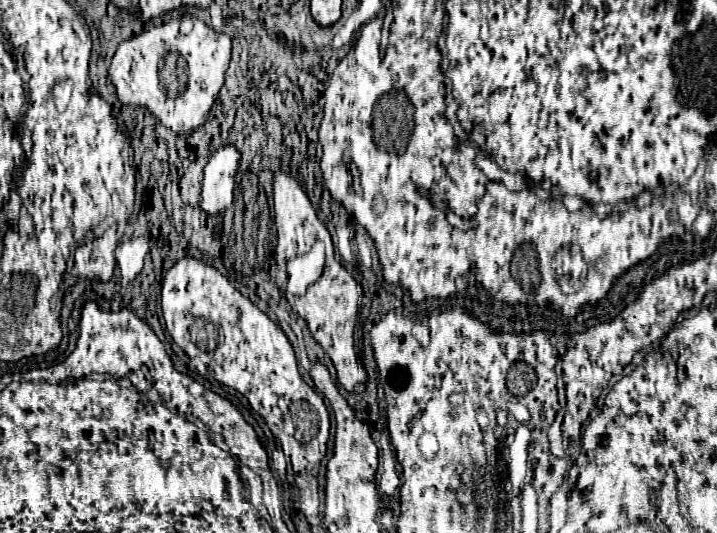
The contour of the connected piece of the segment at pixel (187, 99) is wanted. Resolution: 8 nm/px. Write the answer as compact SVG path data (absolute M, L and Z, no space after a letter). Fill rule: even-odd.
M191 17L191 31L181 35L179 19L175 19L175 21L163 23L163 25L159 25L159 27L151 27L151 29L147 29L147 31L135 35L135 37L123 41L123 43L117 47L115 55L113 55L113 61L111 61L111 67L109 67L109 77L111 77L111 81L113 81L115 89L117 89L117 97L119 97L119 101L121 101L123 105L143 105L143 107L147 107L155 117L159 117L165 127L169 127L169 129L173 129L175 133L181 133L181 135L183 135L183 133L189 133L189 131L193 131L195 127L199 127L199 125L205 123L205 115L207 115L207 111L211 109L211 105L213 105L213 101L215 101L219 89L223 87L223 81L225 81L223 75L225 75L225 71L227 71L229 59L231 59L231 39L229 39L225 33L217 33L217 31L215 31L213 27L209 27L205 21L201 21L201 19L197 19L197 17ZM167 51L177 51L179 59L177 59L175 63L169 61L169 65L165 65L163 57L165 57ZM177 73L181 73L183 77L189 75L189 77L187 77L187 83L185 83L185 81L173 81L175 77L179 77Z

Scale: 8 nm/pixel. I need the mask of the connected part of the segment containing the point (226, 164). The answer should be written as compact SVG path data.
M221 147L209 157L201 187L201 209L207 215L217 215L231 207L235 173L239 167L239 153L235 147Z

